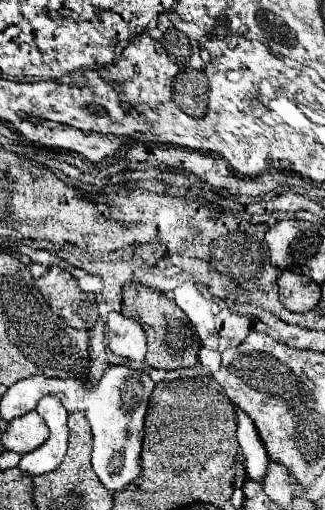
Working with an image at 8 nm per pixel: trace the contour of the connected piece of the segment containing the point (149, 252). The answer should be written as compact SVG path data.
M150 242L150 244L140 244L138 246L138 254L144 258L144 262L148 264L148 266L156 266L158 264L158 260L162 260L164 258L164 254L166 254L166 246L164 244L154 244L154 242Z

